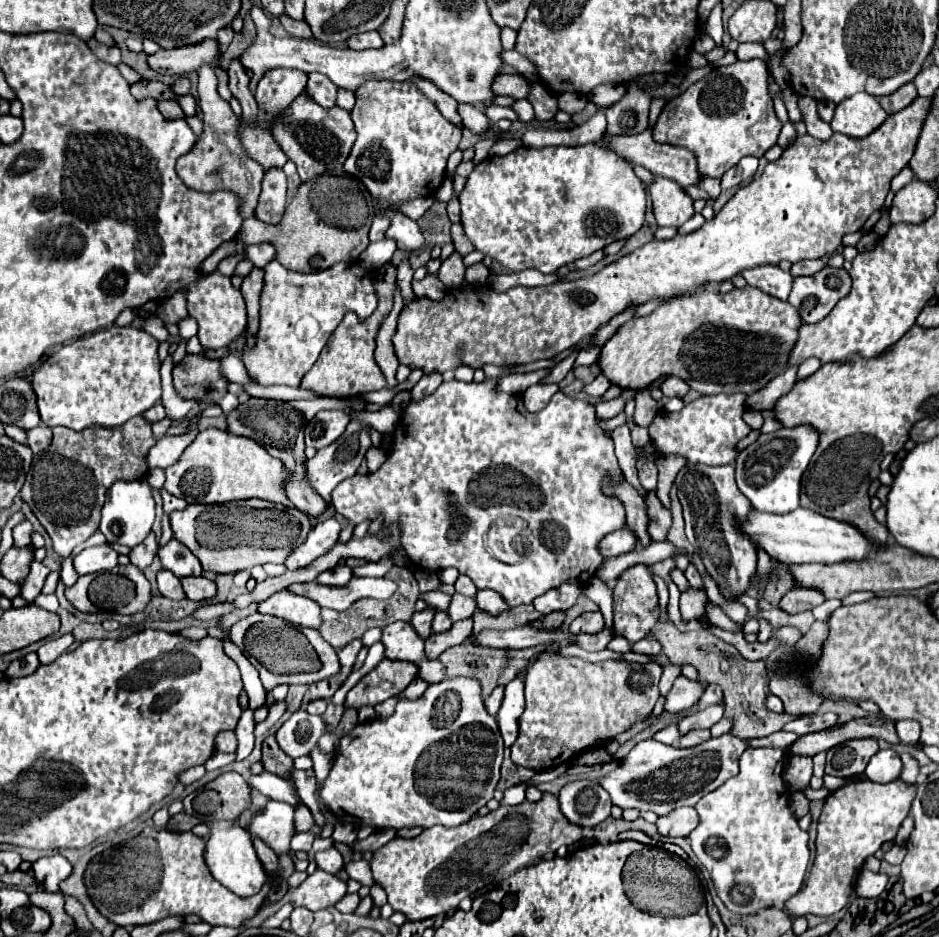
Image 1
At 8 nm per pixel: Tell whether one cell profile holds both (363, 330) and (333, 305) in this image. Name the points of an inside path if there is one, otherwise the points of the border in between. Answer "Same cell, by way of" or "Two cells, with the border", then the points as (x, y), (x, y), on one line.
Two cells, with the border (329, 338), (339, 326), (339, 323), (341, 323), (343, 317), (352, 313), (356, 314), (361, 321), (366, 321), (378, 307)

